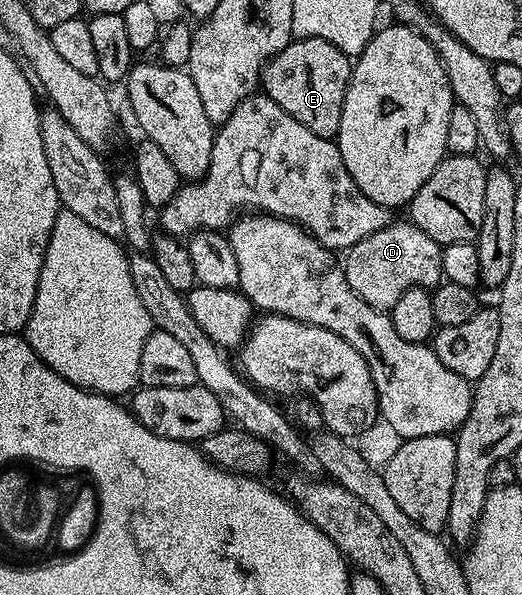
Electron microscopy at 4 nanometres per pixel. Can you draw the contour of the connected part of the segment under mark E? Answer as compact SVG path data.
M297 38L269 59L263 71L263 90L303 128L311 128L315 136L336 139L350 73L351 59L335 44L318 38Z

